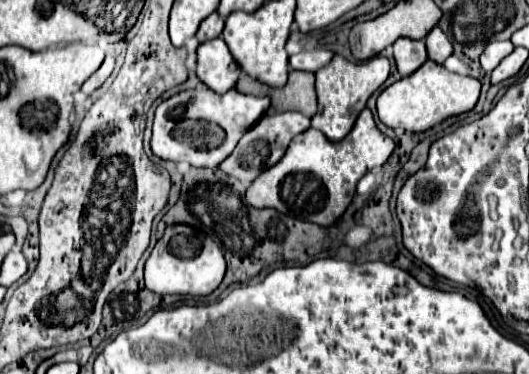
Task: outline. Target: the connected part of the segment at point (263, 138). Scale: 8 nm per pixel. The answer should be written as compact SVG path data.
M282 112L282 114L274 114L274 116L264 116L260 118L238 142L238 146L234 148L234 152L218 166L222 172L226 172L232 178L238 178L244 186L252 184L264 170L272 168L286 152L290 140L308 130L310 128L310 118L302 116L300 112Z

